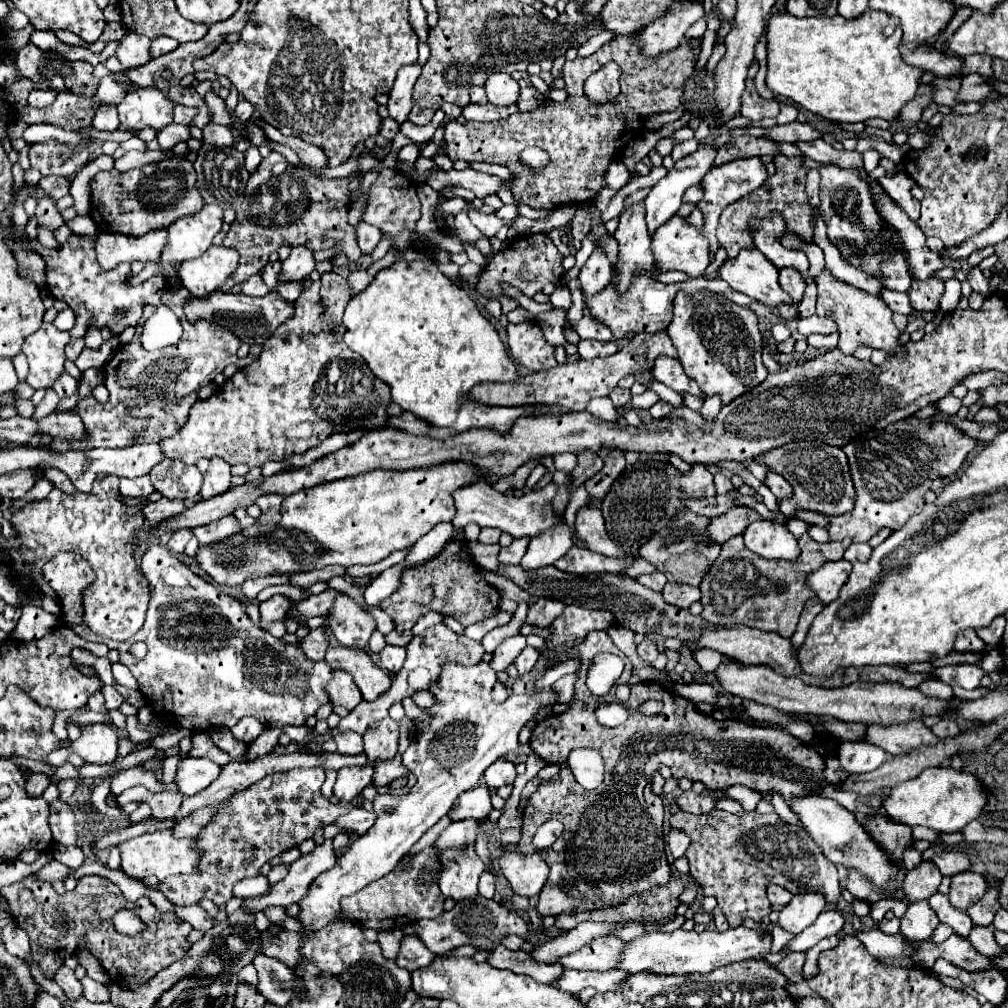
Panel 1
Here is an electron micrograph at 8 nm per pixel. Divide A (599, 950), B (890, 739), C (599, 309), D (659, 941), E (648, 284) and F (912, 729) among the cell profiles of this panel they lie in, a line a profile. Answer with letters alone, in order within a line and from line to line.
A
B F
C E
D

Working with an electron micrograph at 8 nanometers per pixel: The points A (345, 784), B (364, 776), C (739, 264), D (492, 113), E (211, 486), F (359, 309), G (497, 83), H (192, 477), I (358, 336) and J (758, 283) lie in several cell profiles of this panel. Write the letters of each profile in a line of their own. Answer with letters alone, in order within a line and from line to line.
A B
C J
D
E
F I
G
H

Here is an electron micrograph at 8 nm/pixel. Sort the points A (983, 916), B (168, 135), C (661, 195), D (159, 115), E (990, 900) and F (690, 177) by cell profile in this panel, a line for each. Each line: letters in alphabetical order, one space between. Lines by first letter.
A E
B
C F
D

